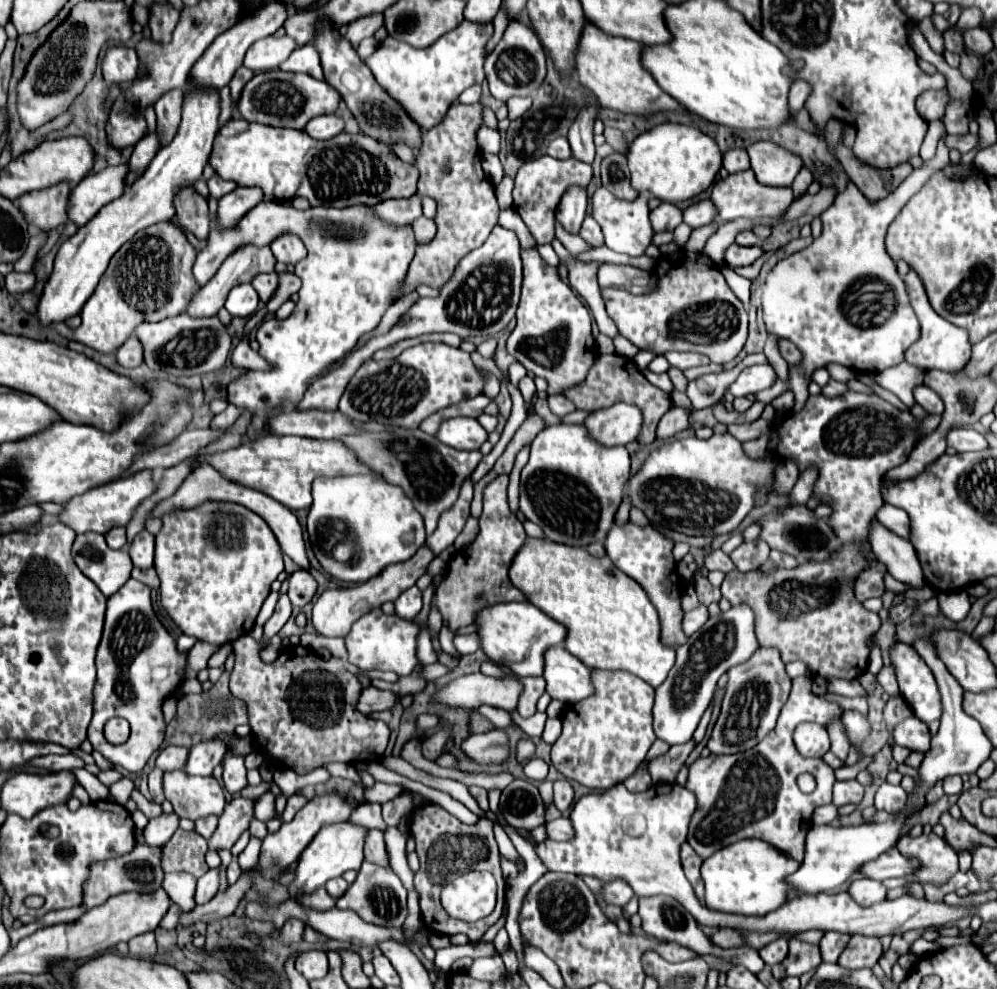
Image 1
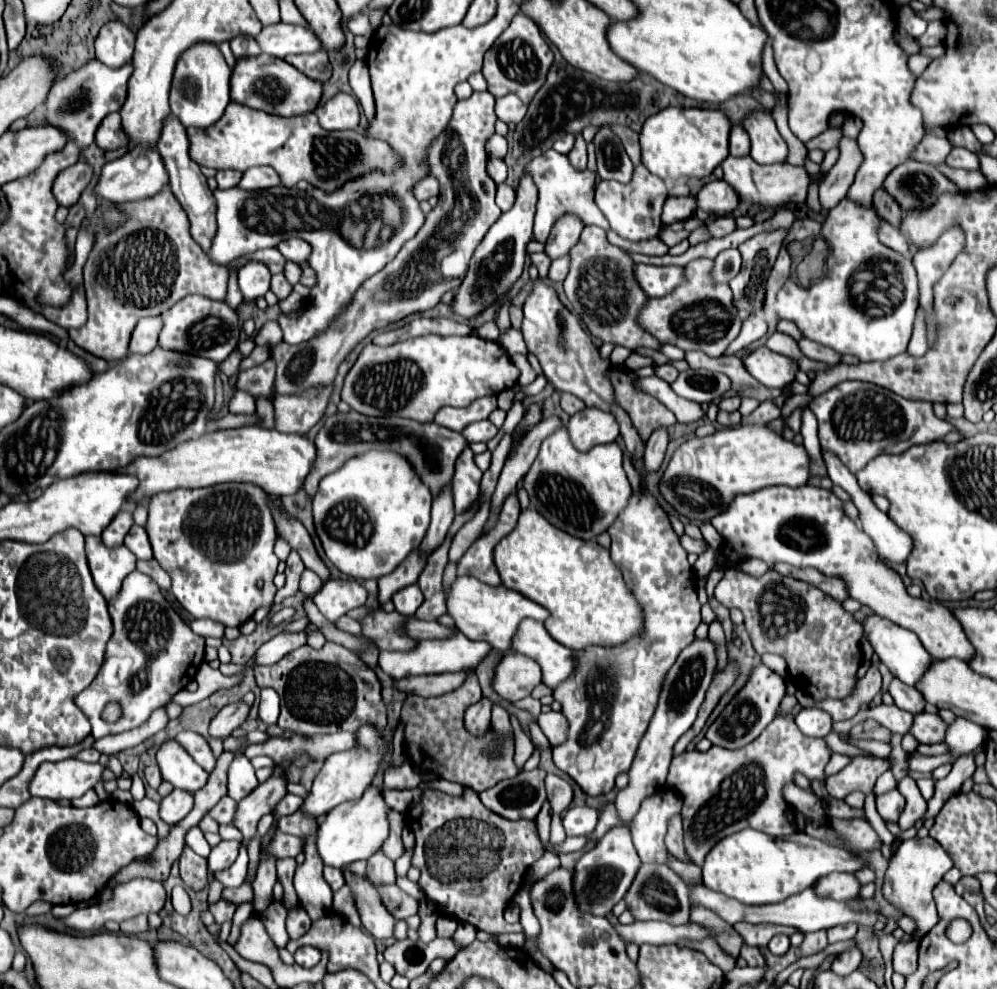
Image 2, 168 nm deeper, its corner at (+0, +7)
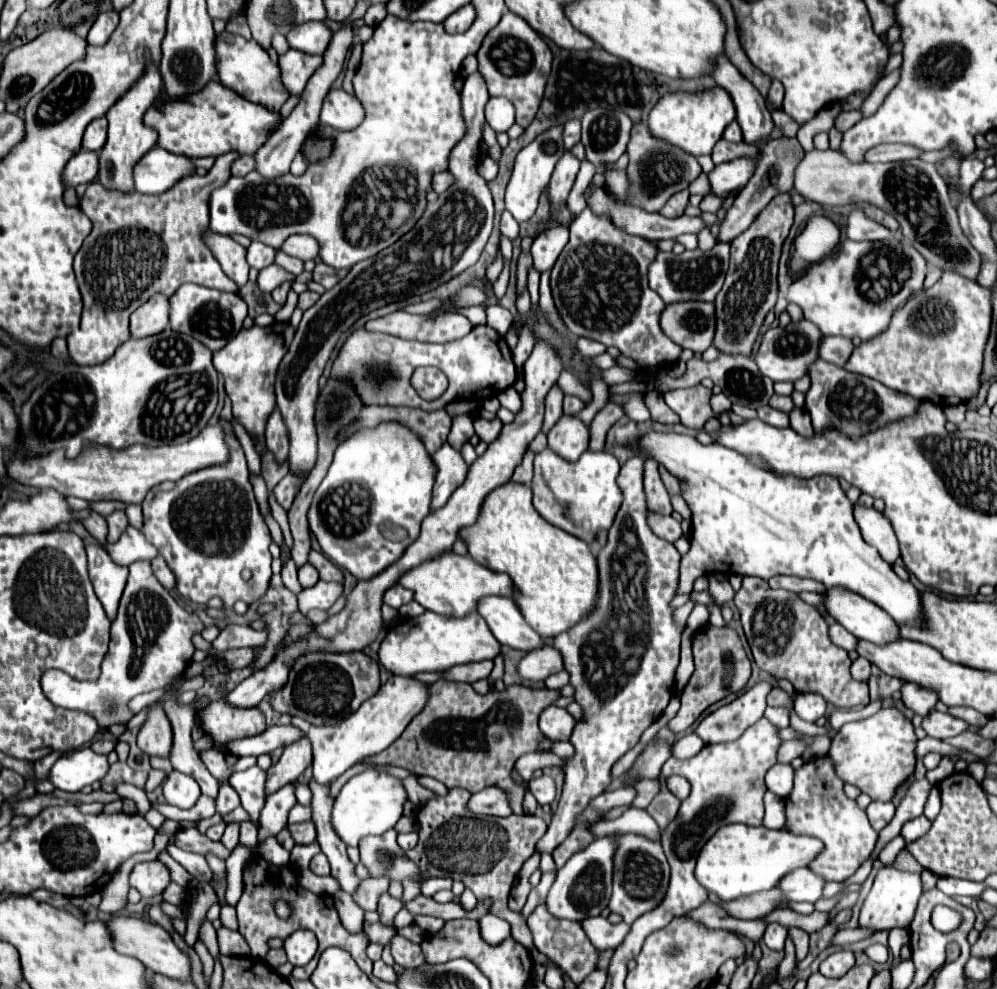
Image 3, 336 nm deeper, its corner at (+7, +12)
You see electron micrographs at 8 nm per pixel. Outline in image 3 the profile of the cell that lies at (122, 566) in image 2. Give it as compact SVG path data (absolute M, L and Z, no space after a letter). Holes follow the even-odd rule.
M86 545L88 553L88 573L94 585L94 593L104 605L104 611L110 619L114 619L120 595L126 585L128 567L116 565L112 557L100 545Z

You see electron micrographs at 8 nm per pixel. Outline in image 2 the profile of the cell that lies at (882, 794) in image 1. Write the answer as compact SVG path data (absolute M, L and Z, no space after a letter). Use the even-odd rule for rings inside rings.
M891 790L877 798L877 812L885 822L897 822L903 806L905 798L899 794L899 790Z

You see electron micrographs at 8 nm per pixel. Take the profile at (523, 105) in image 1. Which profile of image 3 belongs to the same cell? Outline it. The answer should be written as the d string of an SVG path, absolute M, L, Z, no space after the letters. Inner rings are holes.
M490 97L486 121L494 131L508 131L514 125L514 105L506 97Z

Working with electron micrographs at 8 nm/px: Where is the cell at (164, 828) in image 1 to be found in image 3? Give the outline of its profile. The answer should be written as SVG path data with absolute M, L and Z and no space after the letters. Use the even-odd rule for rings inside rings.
M172 771L166 777L162 791L164 791L166 803L174 805L178 809L190 809L200 797L198 783L192 777L188 777L184 773L176 773L176 771Z

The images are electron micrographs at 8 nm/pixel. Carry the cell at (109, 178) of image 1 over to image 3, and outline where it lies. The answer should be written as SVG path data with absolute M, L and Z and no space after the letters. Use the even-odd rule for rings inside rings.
M154 147L134 165L134 191L164 193L178 179L192 173L192 169L194 167L188 157L180 157L168 153L166 149Z

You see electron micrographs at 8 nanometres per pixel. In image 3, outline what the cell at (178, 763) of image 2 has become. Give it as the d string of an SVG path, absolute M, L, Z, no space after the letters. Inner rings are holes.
M152 707L148 719L138 733L138 747L150 757L170 759L172 751L172 727L166 713L160 707Z

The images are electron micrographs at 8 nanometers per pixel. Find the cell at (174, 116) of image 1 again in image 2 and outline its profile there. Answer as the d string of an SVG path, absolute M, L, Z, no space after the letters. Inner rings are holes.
M173 114L165 120L165 126L163 126L163 132L161 132L157 150L159 150L159 154L163 156L165 168L167 168L167 172L169 172L169 186L171 186L173 194L177 196L177 200L181 202L181 206L185 208L187 216L189 216L193 240L195 240L205 252L209 252L209 248L211 248L211 244L213 244L213 238L215 238L215 230L217 230L213 192L209 190L207 178L203 176L201 168L199 168L195 162L191 162L191 156L189 156L189 142L187 142L185 128L181 126L181 122L179 122Z

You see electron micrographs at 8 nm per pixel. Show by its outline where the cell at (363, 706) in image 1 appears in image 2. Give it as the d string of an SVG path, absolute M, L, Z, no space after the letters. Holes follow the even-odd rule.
M449 672L449 674L435 674L435 676L411 676L397 680L395 686L403 692L415 692L419 696L441 696L453 692L465 682L465 672Z

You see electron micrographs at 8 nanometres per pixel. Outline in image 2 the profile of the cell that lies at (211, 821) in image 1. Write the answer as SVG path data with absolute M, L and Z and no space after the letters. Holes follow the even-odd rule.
M223 796L213 808L211 808L211 816L219 822L219 824L231 824L233 818L235 818L235 812L237 812L237 802L229 796Z

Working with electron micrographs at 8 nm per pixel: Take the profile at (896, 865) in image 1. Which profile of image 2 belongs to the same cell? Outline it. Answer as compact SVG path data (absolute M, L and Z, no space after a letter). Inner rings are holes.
M759 830L735 832L713 846L703 864L703 882L707 888L721 892L741 904L775 904L809 888L829 872L855 872L867 864L865 854L845 852L832 833L829 842L797 832L787 838L771 838Z

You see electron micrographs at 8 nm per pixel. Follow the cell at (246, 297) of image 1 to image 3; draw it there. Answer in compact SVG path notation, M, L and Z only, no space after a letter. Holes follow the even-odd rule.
M252 241L252 245L246 251L246 261L248 261L248 265L252 269L262 271L264 267L268 267L274 261L274 249L268 247L268 245L264 245L264 243Z

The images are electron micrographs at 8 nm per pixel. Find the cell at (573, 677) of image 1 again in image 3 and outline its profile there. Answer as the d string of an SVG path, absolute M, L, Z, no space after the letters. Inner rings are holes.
M484 597L484 601L480 601L478 609L500 645L508 645L518 651L534 651L534 649L542 649L546 645L544 637L540 637L540 633L536 633L526 623L526 619L514 599Z

